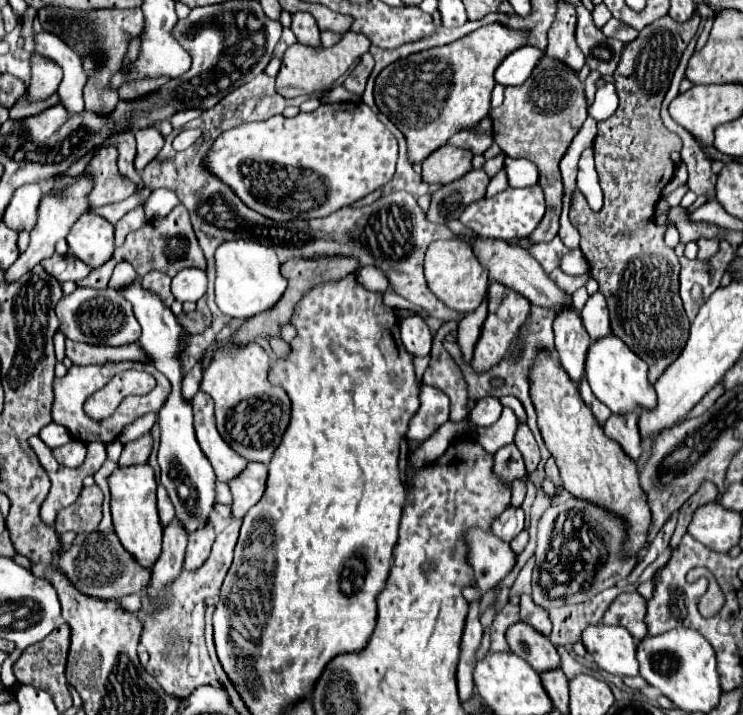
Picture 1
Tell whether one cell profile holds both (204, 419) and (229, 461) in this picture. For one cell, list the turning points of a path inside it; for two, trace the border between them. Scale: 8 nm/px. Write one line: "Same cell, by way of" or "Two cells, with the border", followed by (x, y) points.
Same cell, by way of (211, 440)

